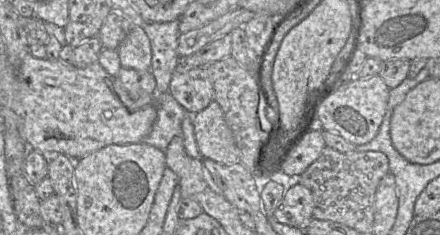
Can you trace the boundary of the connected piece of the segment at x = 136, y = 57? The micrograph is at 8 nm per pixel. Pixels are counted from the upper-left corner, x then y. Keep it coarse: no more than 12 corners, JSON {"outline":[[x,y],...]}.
{"outline":[[141,26],[118,48],[123,68],[151,71],[152,49]]}

